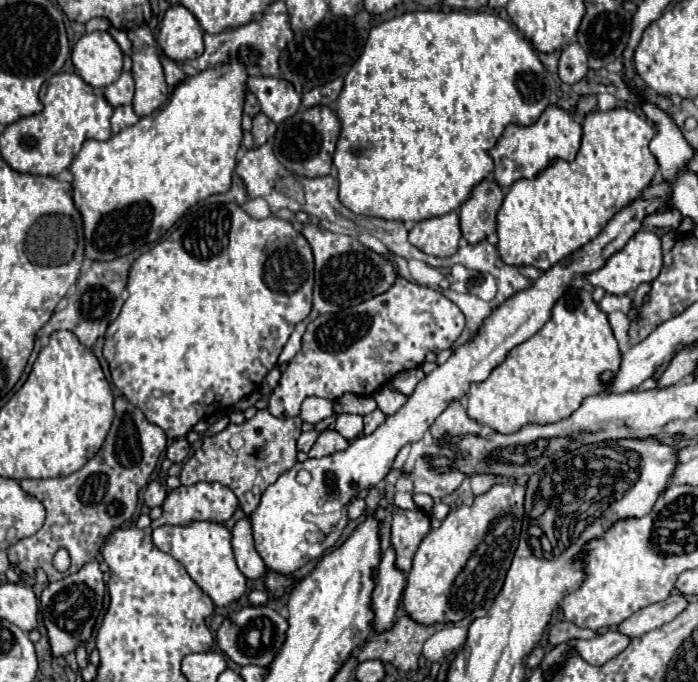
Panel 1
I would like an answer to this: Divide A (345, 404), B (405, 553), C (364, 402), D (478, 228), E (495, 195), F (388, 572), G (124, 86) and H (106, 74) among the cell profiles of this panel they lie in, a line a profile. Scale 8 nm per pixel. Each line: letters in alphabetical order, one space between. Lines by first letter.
A C
B
D E
F
G
H

